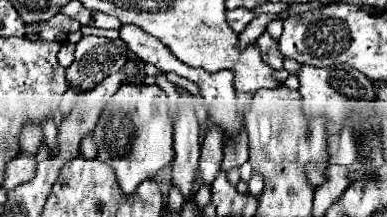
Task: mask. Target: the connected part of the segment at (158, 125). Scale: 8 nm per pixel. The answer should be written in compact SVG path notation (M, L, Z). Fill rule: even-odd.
M123 84L109 102L109 106L103 110L95 126L93 138L99 150L97 158L107 162L115 170L121 190L125 194L135 192L135 188L143 180L153 178L161 168L165 168L175 158L173 118L167 108L165 92L159 86L153 88L149 84Z

